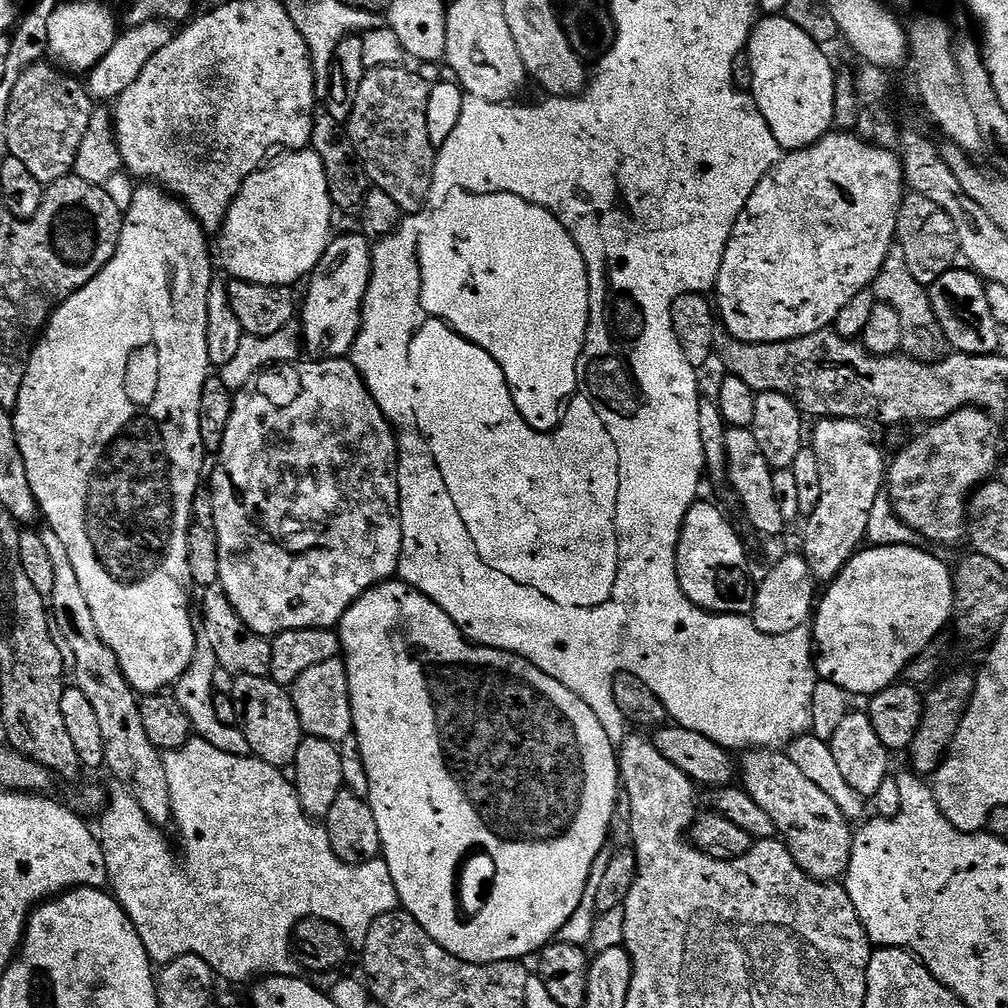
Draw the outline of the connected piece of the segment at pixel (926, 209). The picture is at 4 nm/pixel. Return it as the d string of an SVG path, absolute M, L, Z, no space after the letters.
M908 194L902 201L898 221L898 244L905 251L910 274L920 284L930 286L942 274L946 274L958 260L958 243L955 224L950 214L930 198Z

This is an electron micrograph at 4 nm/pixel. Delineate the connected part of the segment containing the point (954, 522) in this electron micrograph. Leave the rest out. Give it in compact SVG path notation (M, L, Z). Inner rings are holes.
M960 408L952 415L948 415L946 419L942 419L929 425L926 432L916 437L912 442L908 443L896 456L894 462L889 463L886 470L886 491L888 492L892 506L898 517L903 520L919 537L924 537L928 540L938 542L940 544L954 544L962 536L966 534L966 519L967 519L967 501L968 495L975 491L981 484L985 483L995 472L998 462L998 438L996 436L997 423L983 409L978 408Z

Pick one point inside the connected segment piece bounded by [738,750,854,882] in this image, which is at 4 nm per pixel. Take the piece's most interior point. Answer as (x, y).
(818, 836)

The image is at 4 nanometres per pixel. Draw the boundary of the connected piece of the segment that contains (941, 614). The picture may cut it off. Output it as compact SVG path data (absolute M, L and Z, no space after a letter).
M878 545L857 551L844 571L836 575L832 586L836 588L819 597L814 612L814 663L819 679L843 688L853 697L863 698L871 698L897 683L904 667L937 639L947 624L949 627L954 616L953 579L950 568L930 553L923 552L920 546Z

